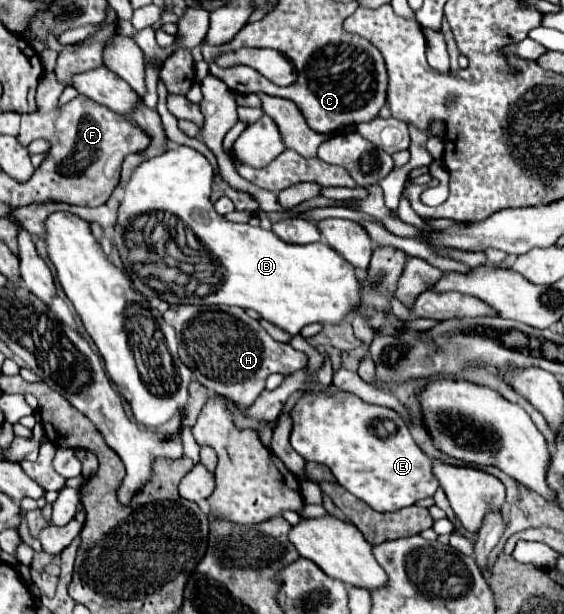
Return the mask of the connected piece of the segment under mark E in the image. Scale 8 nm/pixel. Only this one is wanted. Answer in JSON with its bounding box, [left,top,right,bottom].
[289,392,439,512]

